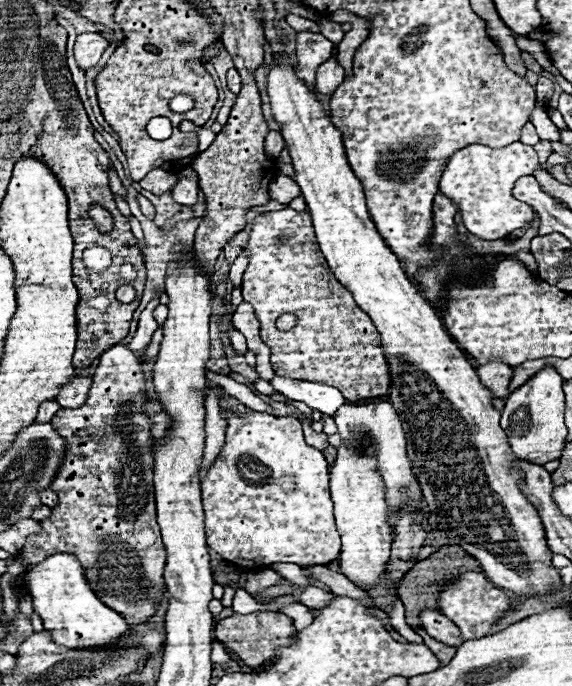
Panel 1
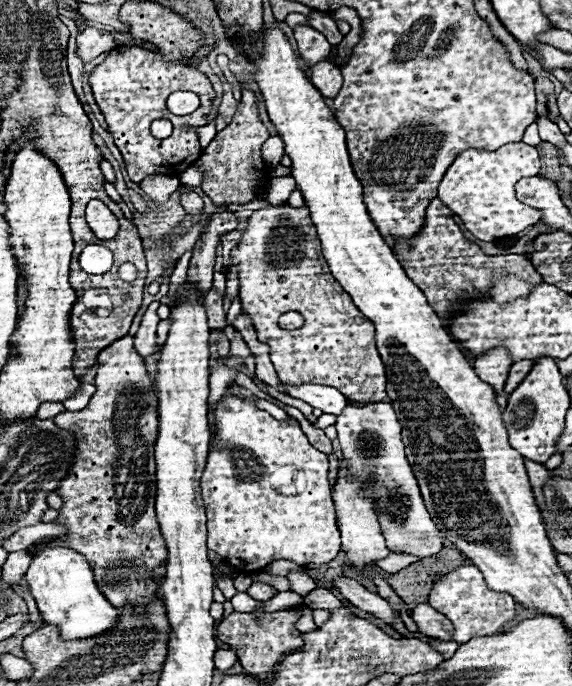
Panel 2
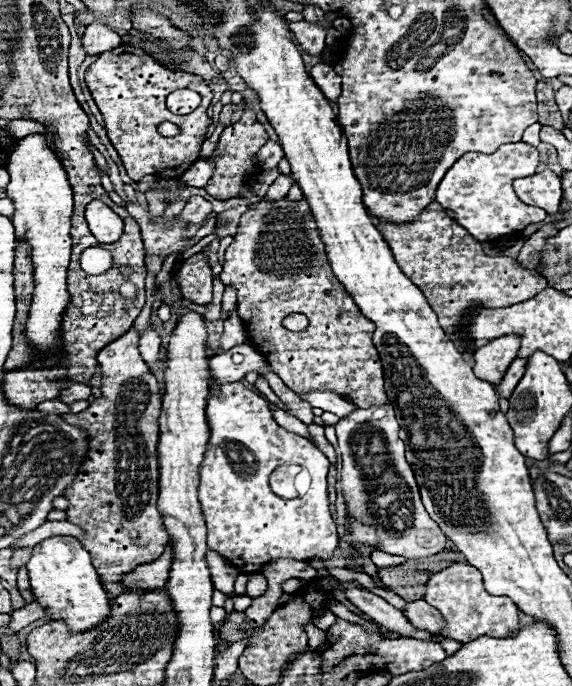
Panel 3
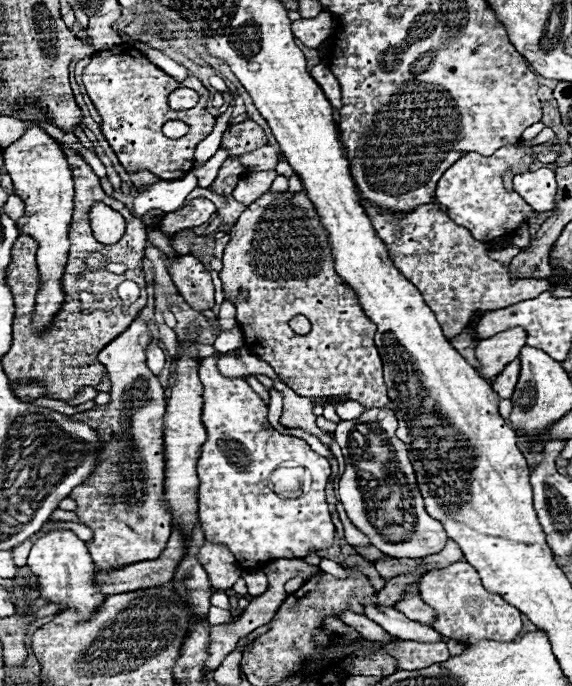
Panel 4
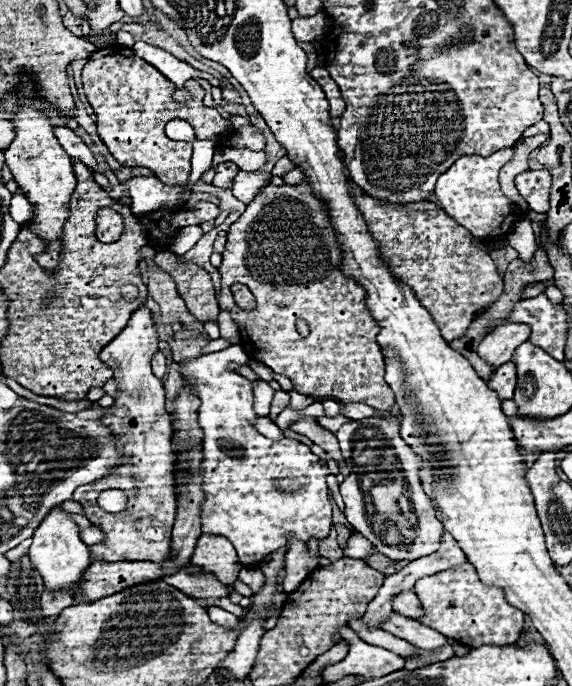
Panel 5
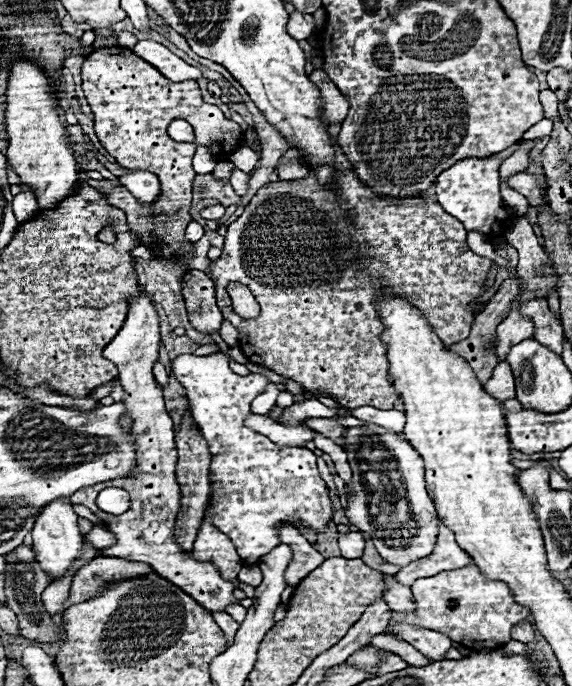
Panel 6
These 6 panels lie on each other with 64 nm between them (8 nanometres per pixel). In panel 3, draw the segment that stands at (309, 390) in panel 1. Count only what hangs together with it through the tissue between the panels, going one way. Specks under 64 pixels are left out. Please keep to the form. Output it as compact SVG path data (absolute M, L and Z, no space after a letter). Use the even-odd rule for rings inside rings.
M316 390L316 392L302 392L298 394L302 400L310 402L312 408L322 408L324 412L332 412L336 416L348 416L356 404L344 400L344 396L336 394L336 392L328 392L328 390Z

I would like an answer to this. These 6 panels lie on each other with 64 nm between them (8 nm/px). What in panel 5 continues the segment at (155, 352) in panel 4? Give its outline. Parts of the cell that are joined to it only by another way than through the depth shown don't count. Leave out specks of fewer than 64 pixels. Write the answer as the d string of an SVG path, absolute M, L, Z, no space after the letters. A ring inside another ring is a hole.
M160 350L152 356L152 370L154 370L154 376L158 376L158 378L162 378L166 372L166 358Z

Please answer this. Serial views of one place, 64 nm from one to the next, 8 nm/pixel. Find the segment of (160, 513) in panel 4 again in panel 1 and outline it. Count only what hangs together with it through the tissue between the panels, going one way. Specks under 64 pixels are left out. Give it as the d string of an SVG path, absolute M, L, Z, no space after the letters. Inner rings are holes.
M126 344L108 348L100 356L86 402L80 408L60 408L50 422L52 428L68 440L68 456L64 456L60 476L52 482L52 490L58 494L58 506L52 508L50 518L40 520L40 532L28 536L24 548L16 554L26 572L40 560L52 556L52 552L72 552L74 556L80 556L84 576L88 576L88 584L96 588L96 596L100 596L108 608L120 612L128 624L144 624L144 620L150 620L164 596L162 574L166 550L156 522L154 458L148 434L152 422L142 414L142 404L146 402L144 398L148 398L148 394L144 388L140 358L136 358Z

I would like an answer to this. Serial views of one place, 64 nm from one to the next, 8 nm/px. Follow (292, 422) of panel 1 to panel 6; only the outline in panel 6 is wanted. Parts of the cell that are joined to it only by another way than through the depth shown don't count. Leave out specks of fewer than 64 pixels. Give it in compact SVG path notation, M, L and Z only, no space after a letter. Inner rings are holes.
M232 346L228 352L216 352L210 356L178 356L172 360L172 372L186 388L188 400L192 404L192 418L200 428L202 436L208 440L208 450L212 456L210 462L210 518L214 528L224 532L236 546L244 564L252 566L262 556L272 552L280 544L280 528L292 524L296 528L304 526L314 532L324 532L332 518L332 504L328 496L326 482L322 480L316 456L308 448L300 446L278 446L272 444L266 436L244 426L244 416L250 416L252 400L266 388L268 380L262 374L238 376L228 368L228 362L246 362L244 352L238 346Z

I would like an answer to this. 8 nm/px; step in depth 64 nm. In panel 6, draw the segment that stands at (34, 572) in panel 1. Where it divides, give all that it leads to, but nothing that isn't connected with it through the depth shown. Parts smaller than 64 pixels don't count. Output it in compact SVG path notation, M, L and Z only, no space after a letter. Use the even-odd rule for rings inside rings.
M68 500L50 502L36 516L36 524L32 528L32 540L34 540L32 550L36 552L36 562L40 564L40 568L44 568L44 572L48 572L48 576L52 576L52 582L64 578L66 572L72 568L72 564L82 556L84 538L78 532L76 520L78 520L78 516L74 514L72 504Z

